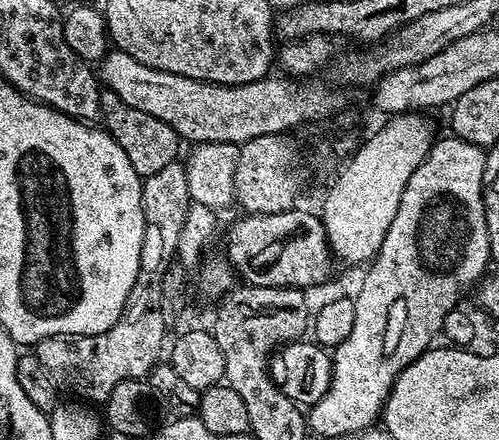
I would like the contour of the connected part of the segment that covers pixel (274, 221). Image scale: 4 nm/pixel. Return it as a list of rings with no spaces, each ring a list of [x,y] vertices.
[[[301,208],[271,215],[241,215],[230,227],[225,237],[224,256],[244,284],[309,291],[312,285],[321,285],[332,275],[325,225],[316,212],[308,213]]]

